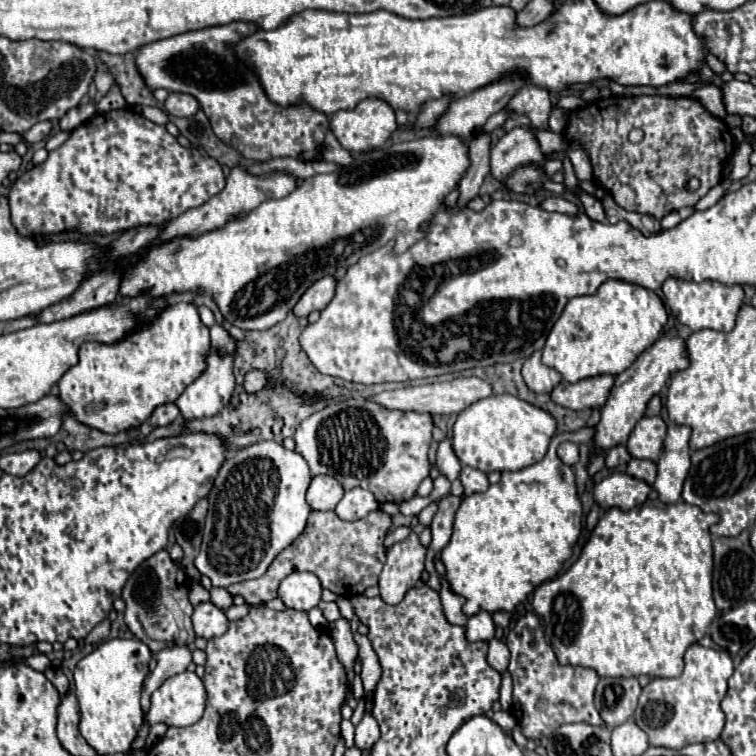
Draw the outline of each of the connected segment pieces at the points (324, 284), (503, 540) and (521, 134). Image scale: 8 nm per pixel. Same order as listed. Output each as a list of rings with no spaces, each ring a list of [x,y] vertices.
[[[326,275],[326,277],[318,279],[298,299],[298,303],[294,305],[292,313],[296,317],[308,317],[308,313],[314,311],[314,309],[322,311],[330,303],[330,299],[334,297],[334,287],[336,287],[336,279],[332,275]]]
[[[594,427],[556,434],[542,461],[520,471],[504,471],[500,483],[490,485],[484,493],[474,493],[462,499],[462,505],[456,513],[452,539],[442,549],[442,563],[446,567],[446,581],[452,593],[466,599],[462,607],[464,615],[472,617],[480,611],[514,611],[538,585],[554,579],[562,565],[572,557],[574,545],[582,531],[582,505],[580,497],[576,495],[574,473],[558,459],[556,447],[566,440],[577,444],[590,443],[593,436]]]
[[[516,127],[492,147],[490,175],[502,181],[514,173],[516,167],[526,163],[544,163],[544,155],[534,137],[534,131]]]

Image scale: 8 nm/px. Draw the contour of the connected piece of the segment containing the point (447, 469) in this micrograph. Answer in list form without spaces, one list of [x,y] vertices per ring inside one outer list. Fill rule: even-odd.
[[[444,439],[444,441],[440,443],[438,455],[436,455],[436,467],[438,467],[438,471],[440,471],[442,475],[446,475],[450,481],[458,479],[462,465],[460,465],[460,461],[458,461],[454,449],[452,449],[450,439]]]

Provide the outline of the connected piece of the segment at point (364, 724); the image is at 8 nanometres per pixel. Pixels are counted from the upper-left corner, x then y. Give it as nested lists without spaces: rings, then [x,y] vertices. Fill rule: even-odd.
[[[364,713],[362,721],[356,725],[356,747],[358,749],[370,749],[376,741],[378,741],[378,735],[380,735],[380,729],[378,729],[378,723],[376,719],[372,717],[372,713]]]

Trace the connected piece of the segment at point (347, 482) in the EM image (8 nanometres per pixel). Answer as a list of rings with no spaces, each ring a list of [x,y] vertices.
[[[350,397],[304,419],[294,433],[294,441],[312,477],[334,475],[346,491],[364,487],[374,493],[378,503],[402,503],[416,495],[418,485],[430,473],[428,449],[432,429],[434,421],[430,413],[386,409],[372,399]]]

